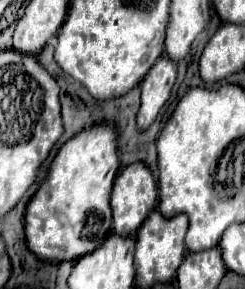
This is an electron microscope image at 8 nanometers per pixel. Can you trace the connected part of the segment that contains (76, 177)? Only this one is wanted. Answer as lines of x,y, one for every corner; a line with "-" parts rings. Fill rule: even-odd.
94,124
70,138
54,156
46,180
26,206
26,242
28,248
48,262
76,260
98,248
112,232
110,194
120,168
118,132
110,124
-
96,220
98,224
86,224

